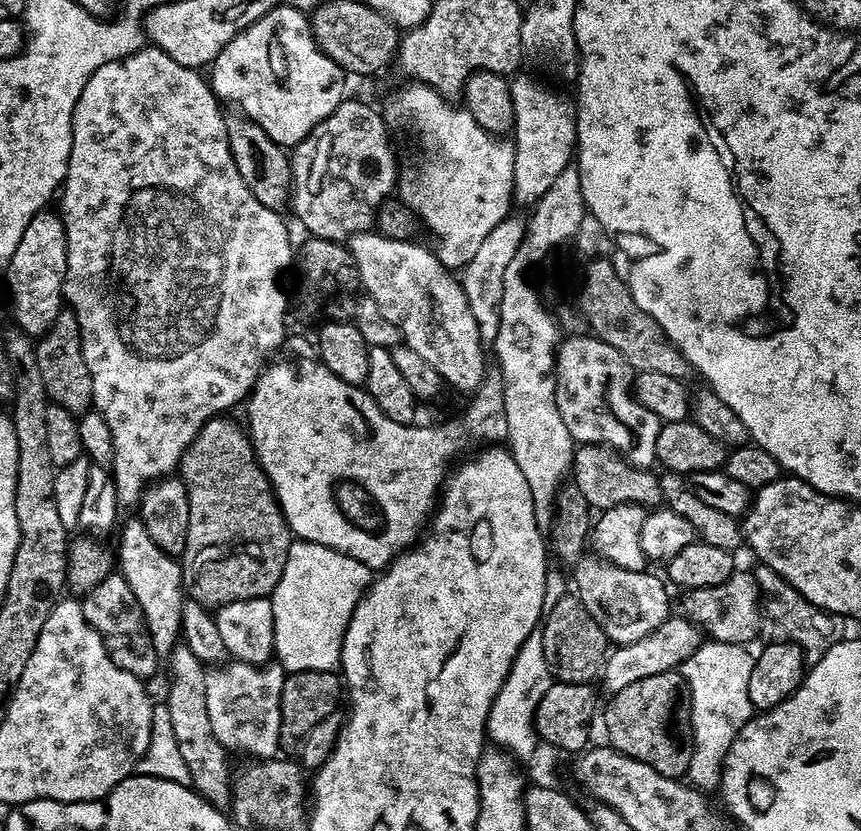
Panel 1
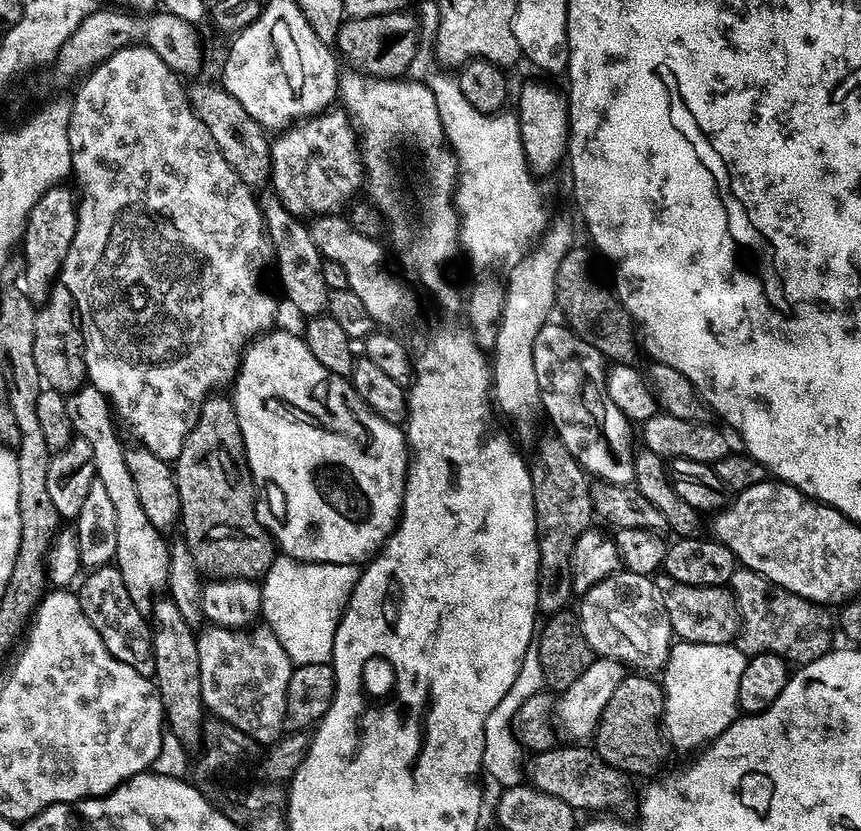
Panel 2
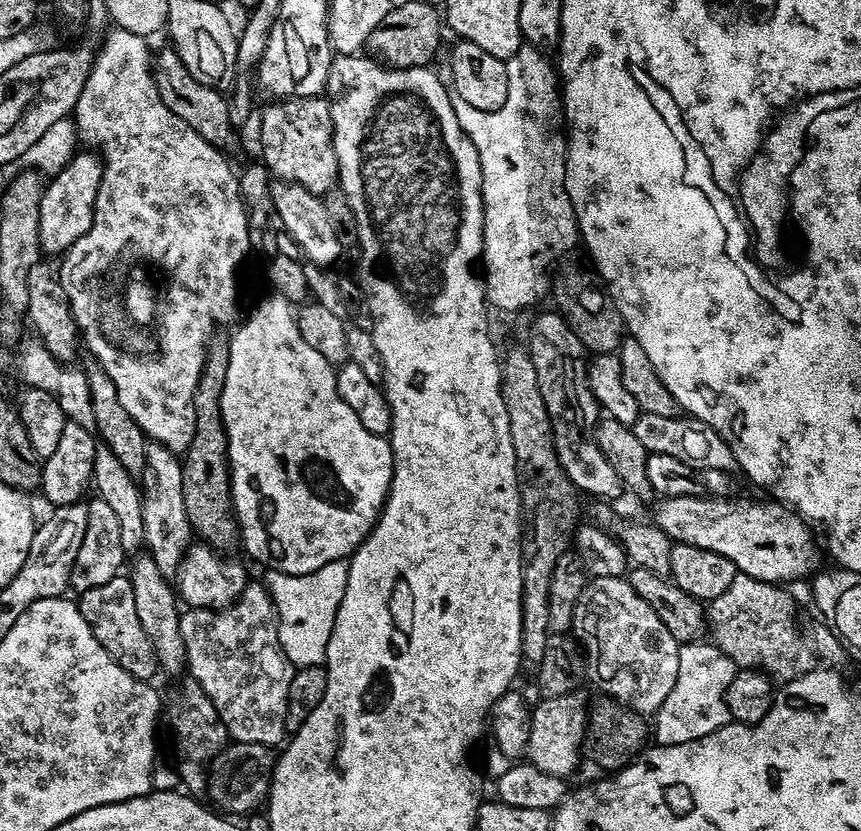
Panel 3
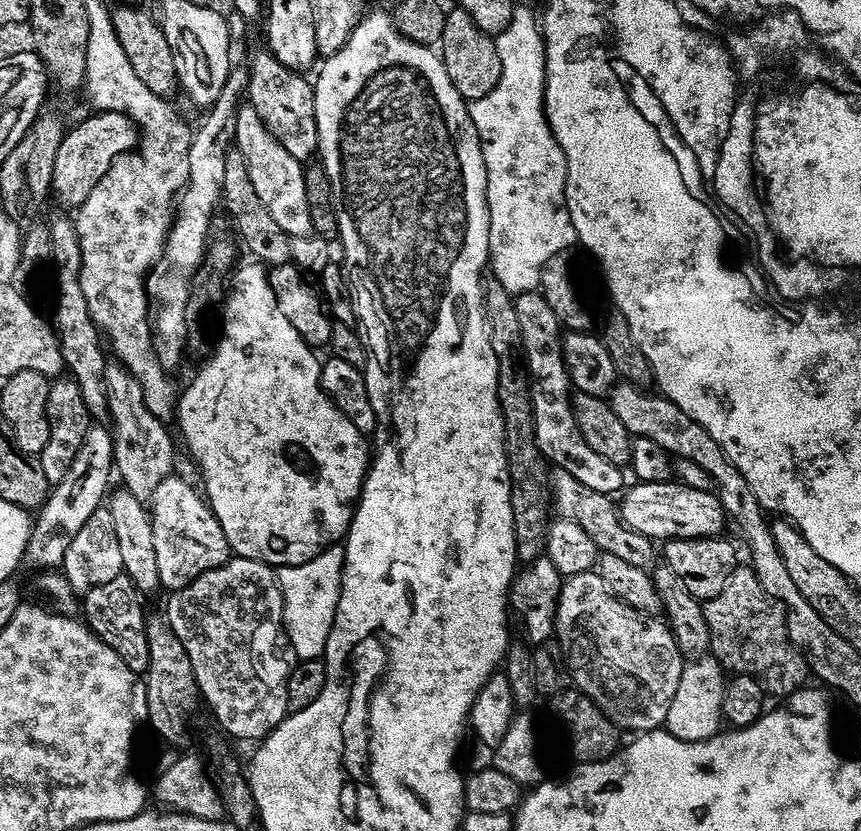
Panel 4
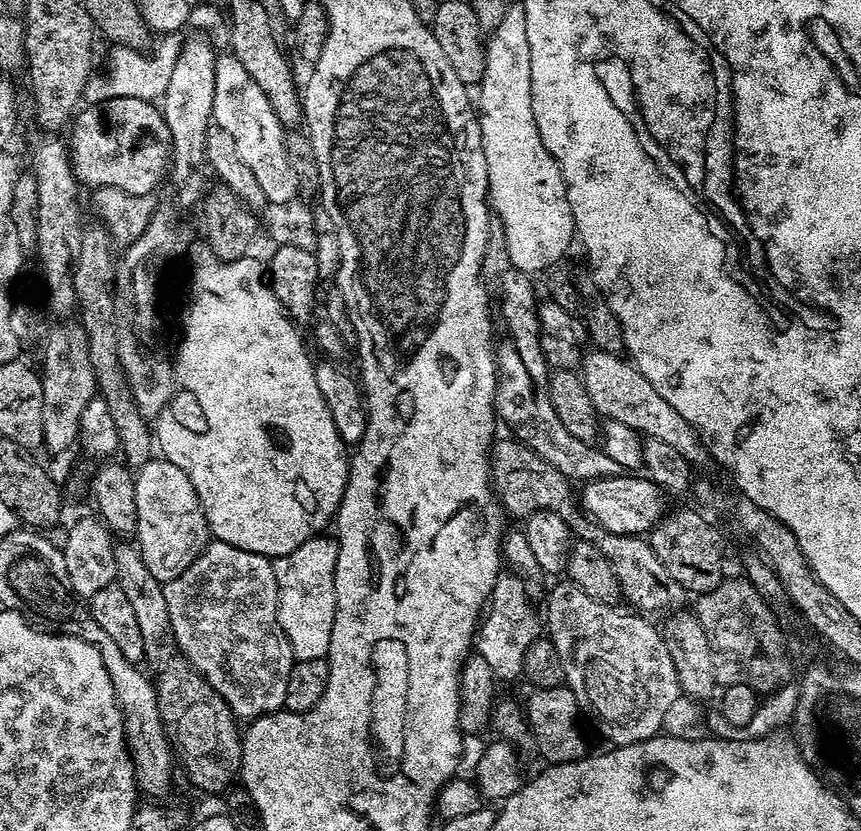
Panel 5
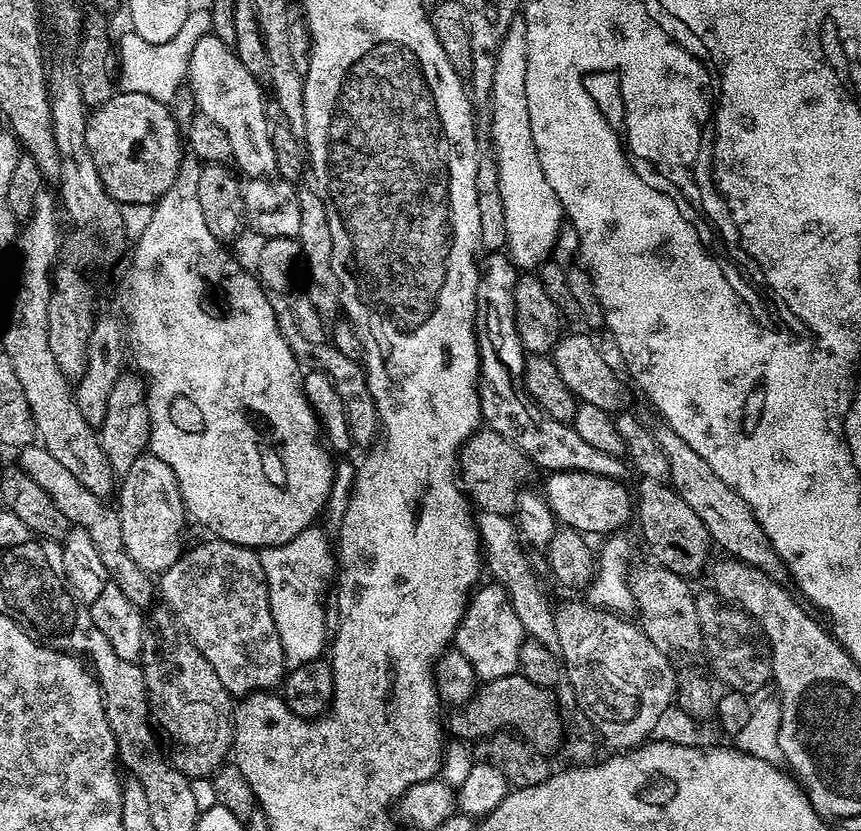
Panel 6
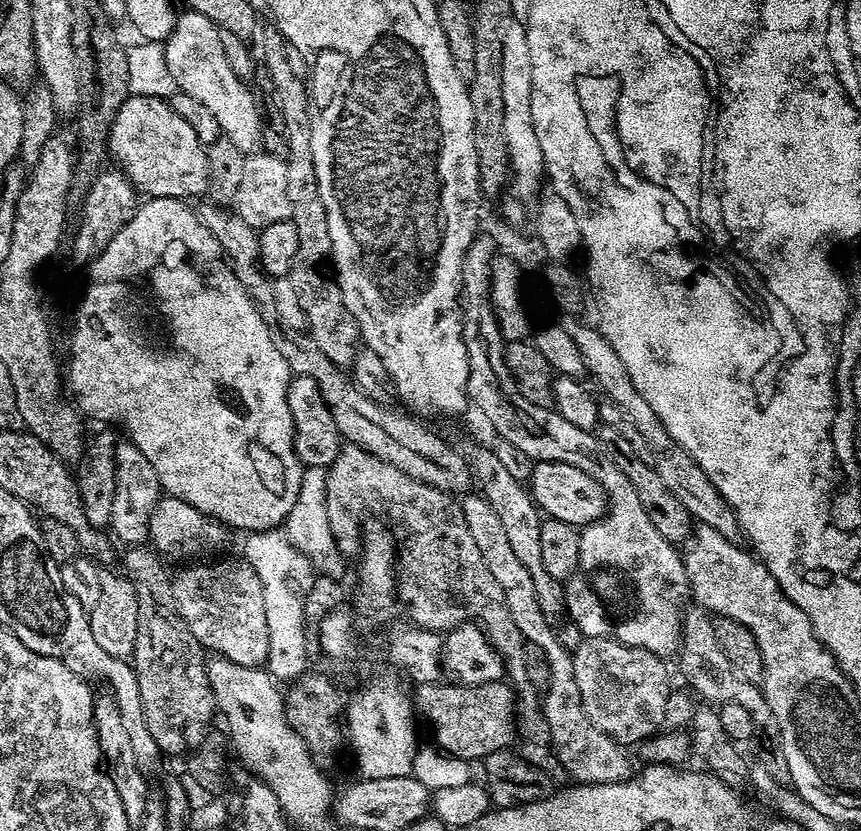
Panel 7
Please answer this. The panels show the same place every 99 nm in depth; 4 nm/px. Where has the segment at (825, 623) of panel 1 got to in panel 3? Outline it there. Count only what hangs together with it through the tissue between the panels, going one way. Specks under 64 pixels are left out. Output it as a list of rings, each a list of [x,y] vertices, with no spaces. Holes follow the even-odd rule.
[[[738,574],[734,582],[730,582],[730,587],[710,604],[710,626],[716,634],[715,645],[733,660],[737,669],[765,672],[776,682],[798,678],[811,672],[818,664],[809,641],[803,635],[800,637],[800,628],[792,617],[792,600],[782,589],[780,584],[767,584],[765,580]]]

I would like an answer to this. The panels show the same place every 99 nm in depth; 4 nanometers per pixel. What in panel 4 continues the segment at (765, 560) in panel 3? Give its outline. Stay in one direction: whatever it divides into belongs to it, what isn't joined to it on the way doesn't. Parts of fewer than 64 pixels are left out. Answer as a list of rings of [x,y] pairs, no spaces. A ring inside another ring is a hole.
[[[675,479],[662,482],[636,482],[618,500],[618,511],[625,526],[648,537],[653,542],[719,536],[725,530],[726,513],[715,491],[694,490]]]

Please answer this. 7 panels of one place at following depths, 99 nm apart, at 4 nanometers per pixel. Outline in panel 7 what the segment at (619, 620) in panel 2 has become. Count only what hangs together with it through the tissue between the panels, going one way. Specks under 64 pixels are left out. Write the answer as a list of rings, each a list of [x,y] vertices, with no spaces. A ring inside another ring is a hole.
[[[589,636],[574,649],[572,661],[582,706],[590,722],[611,740],[621,746],[636,746],[664,724],[670,687],[667,663],[661,657],[617,640]]]

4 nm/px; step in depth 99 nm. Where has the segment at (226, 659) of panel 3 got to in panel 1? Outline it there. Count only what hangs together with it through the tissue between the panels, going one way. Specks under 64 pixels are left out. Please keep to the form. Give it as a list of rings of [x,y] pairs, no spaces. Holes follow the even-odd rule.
[[[235,659],[205,671],[210,726],[214,729],[214,738],[218,738],[229,753],[245,752],[248,758],[262,760],[273,759],[279,753],[276,751],[282,747],[280,703],[285,675],[284,669],[276,662],[261,666]]]

